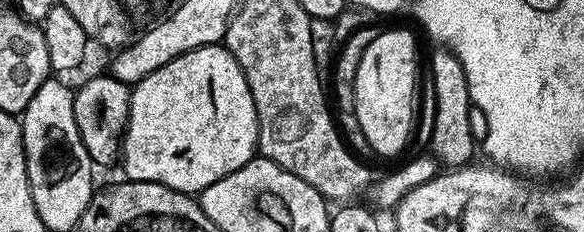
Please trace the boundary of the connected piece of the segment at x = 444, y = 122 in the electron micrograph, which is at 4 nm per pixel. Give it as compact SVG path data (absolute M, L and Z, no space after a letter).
M436 50L432 56L432 96L436 99L436 113L432 116L432 148L431 155L435 156L441 165L447 166L449 169L462 168L469 163L468 160L472 156L472 151L477 151L477 141L473 140L470 134L470 110L473 102L468 93L468 83L466 82L466 74L462 70L462 62L458 62L458 58L453 52L447 50Z

